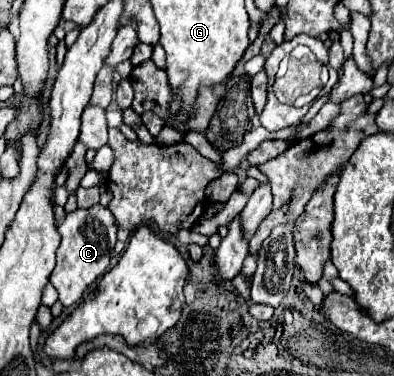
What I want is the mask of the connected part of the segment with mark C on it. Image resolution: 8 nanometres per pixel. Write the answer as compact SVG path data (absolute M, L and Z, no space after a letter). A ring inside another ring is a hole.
M95 204L85 210L77 208L69 212L57 230L61 234L61 246L57 250L57 266L49 280L57 288L63 306L69 306L83 296L83 292L91 282L95 282L101 274L107 272L113 246L117 242L117 226L115 226L115 216L107 206Z

